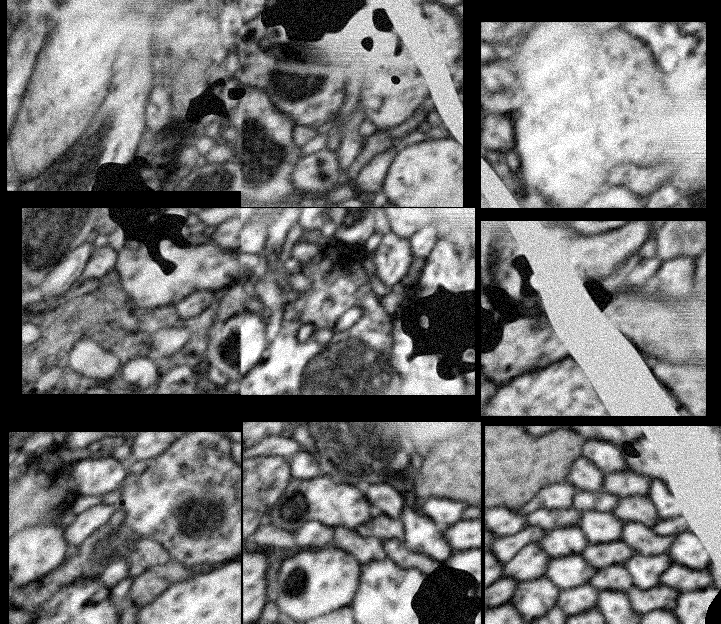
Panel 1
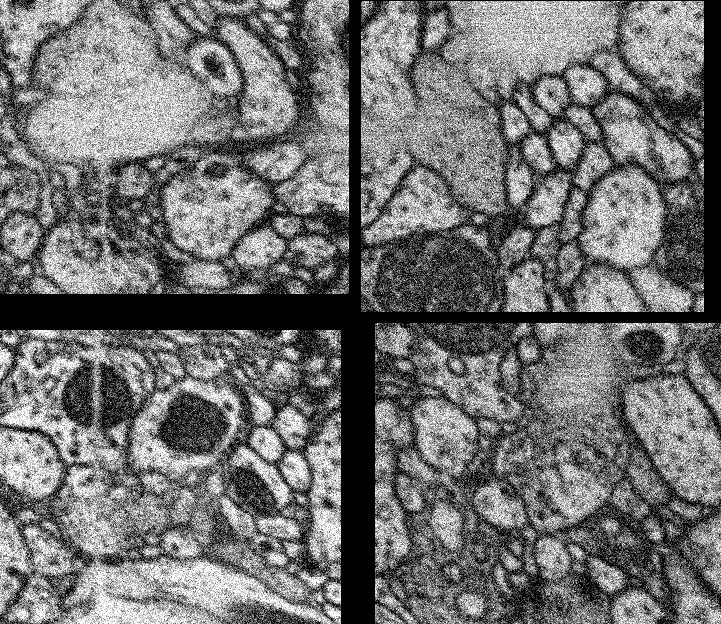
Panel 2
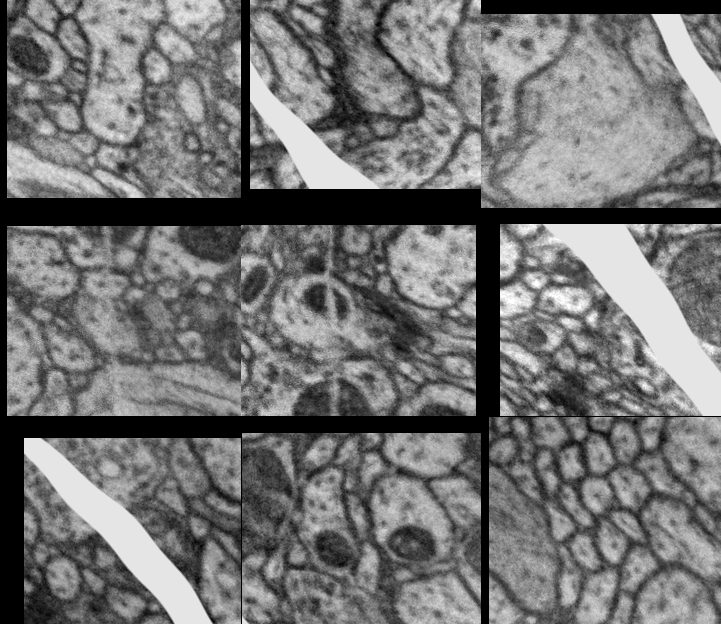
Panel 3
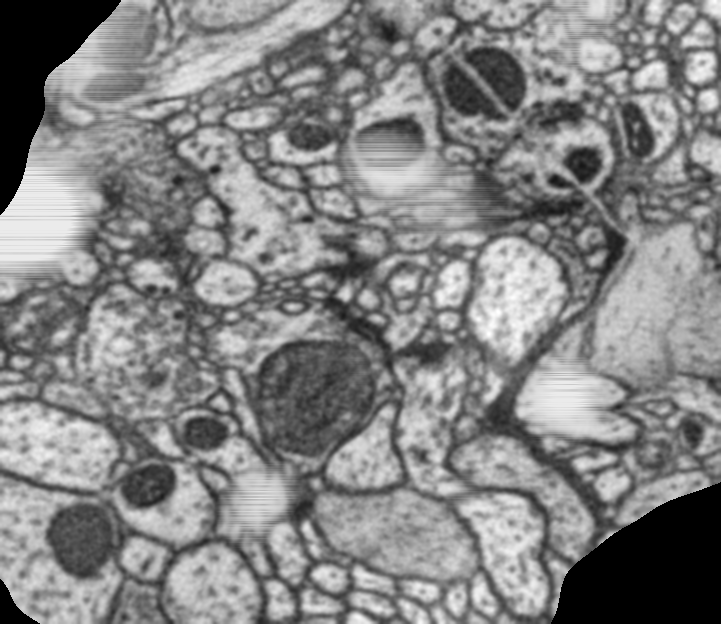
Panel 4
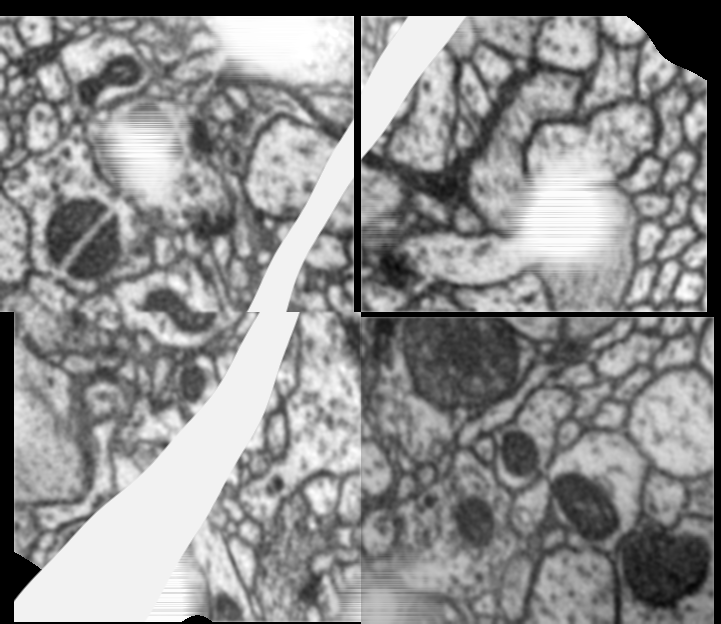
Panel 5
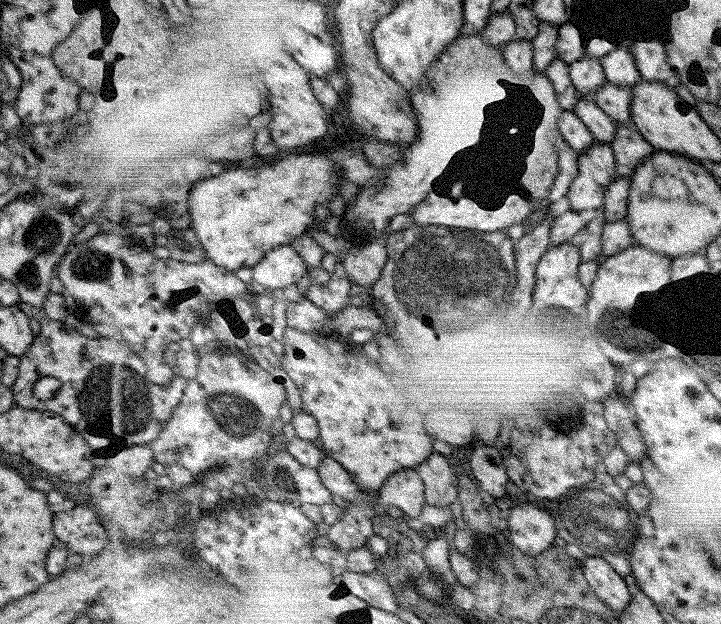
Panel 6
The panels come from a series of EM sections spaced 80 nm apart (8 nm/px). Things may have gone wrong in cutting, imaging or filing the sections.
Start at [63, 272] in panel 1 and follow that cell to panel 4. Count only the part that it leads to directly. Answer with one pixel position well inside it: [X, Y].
[156, 112]

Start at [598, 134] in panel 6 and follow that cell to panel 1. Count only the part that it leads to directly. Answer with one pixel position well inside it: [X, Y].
[474, 567]

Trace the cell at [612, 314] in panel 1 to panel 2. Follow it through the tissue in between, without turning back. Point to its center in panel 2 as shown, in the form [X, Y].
[340, 99]

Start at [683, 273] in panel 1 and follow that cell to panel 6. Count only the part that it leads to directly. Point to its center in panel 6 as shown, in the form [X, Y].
[311, 16]

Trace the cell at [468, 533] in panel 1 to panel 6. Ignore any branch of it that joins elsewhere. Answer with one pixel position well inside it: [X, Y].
[575, 130]

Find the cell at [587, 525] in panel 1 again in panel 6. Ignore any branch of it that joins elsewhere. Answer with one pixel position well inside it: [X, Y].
[550, 6]

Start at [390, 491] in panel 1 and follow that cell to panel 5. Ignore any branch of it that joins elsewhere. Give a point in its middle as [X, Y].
[579, 375]

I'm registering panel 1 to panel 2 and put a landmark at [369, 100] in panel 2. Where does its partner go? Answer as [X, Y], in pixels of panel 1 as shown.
[527, 392]

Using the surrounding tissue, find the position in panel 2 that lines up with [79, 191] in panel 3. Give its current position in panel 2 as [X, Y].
[308, 623]

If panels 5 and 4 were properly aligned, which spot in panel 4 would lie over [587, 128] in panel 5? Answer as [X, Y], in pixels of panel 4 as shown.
[534, 564]

